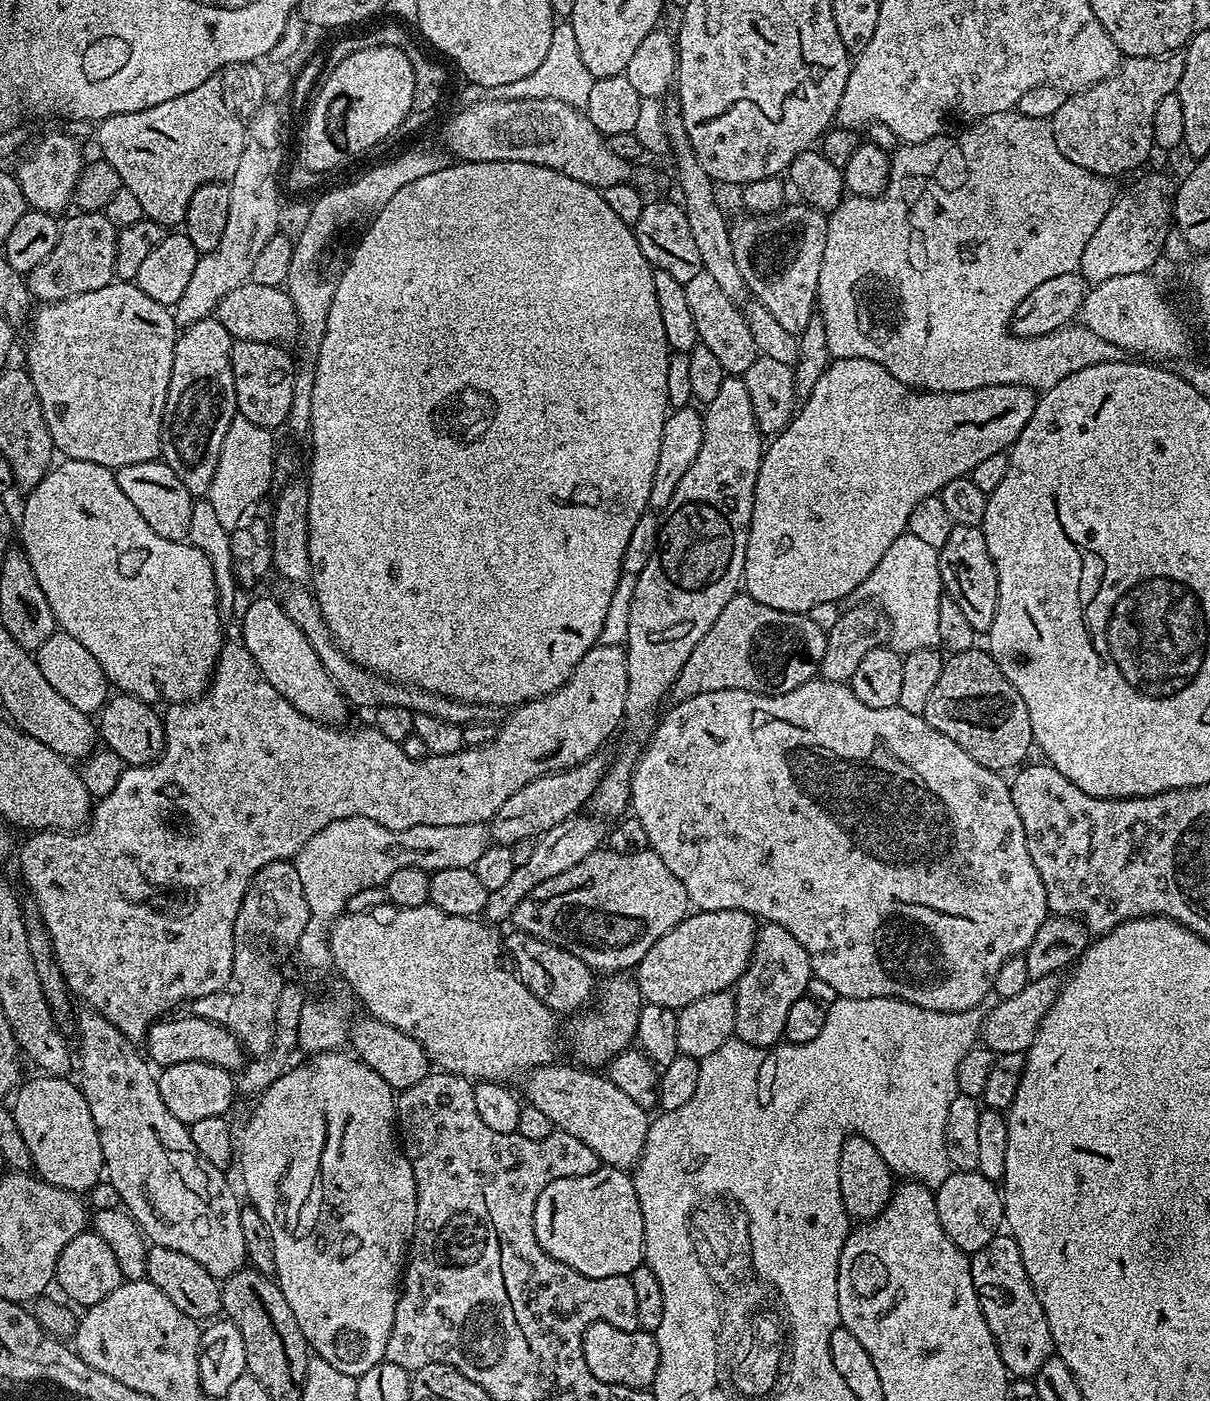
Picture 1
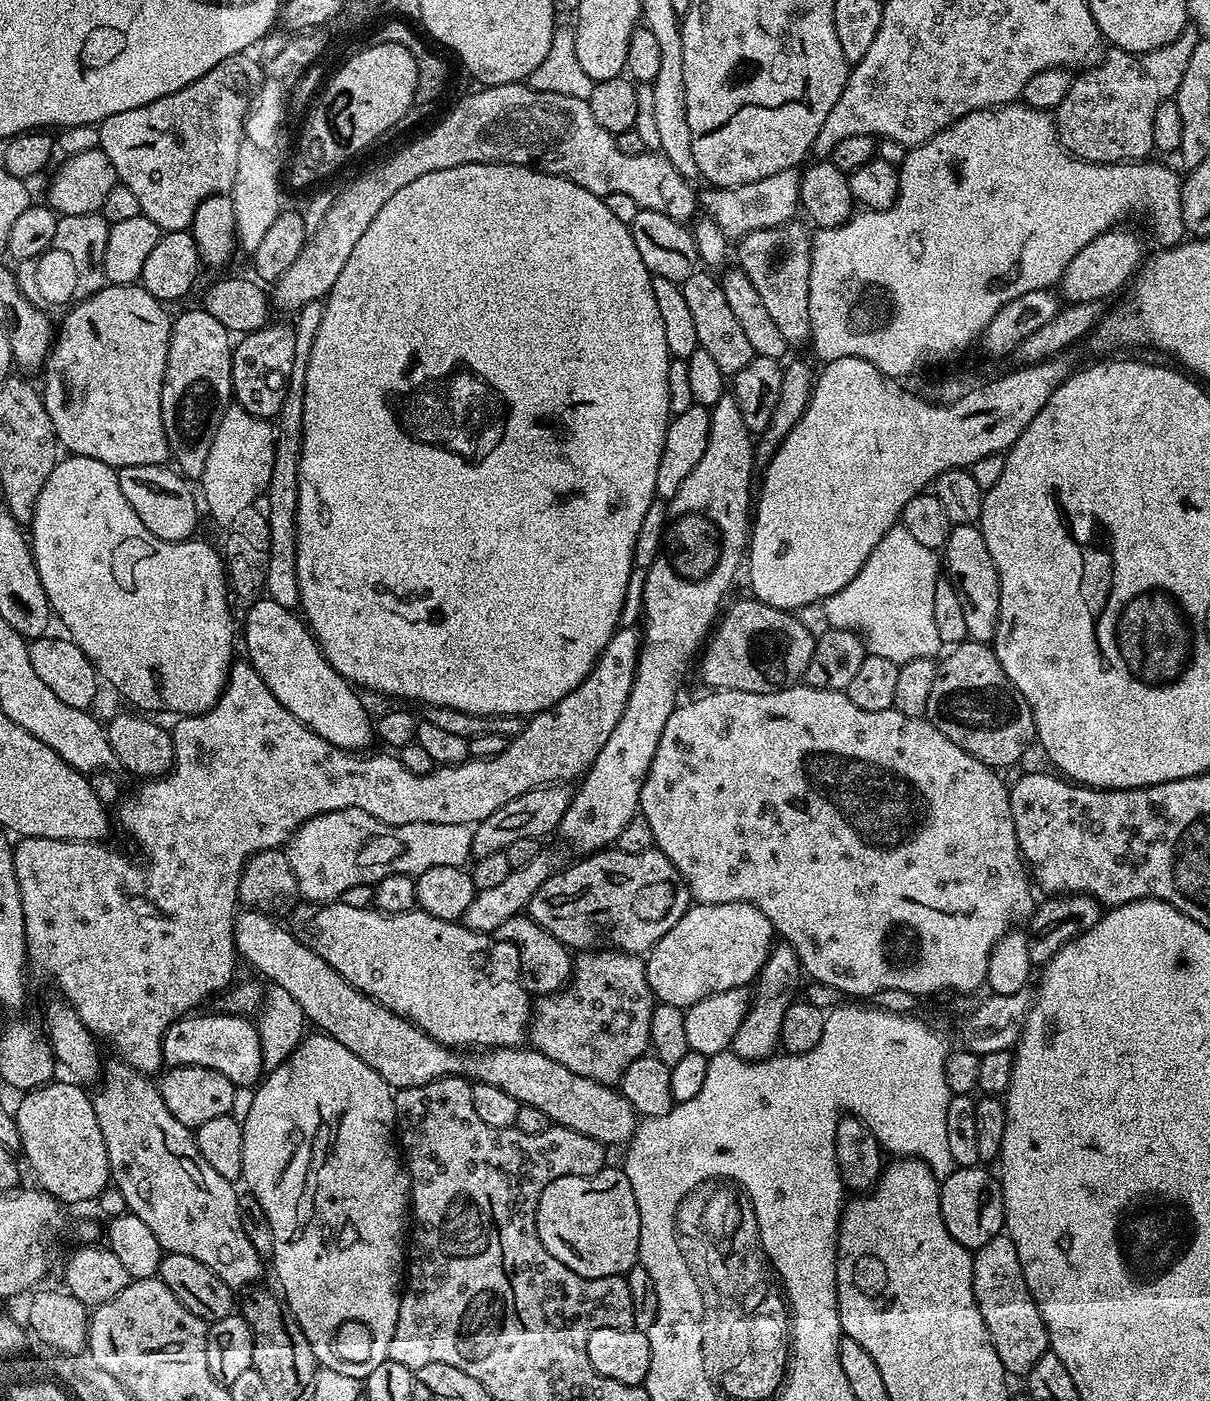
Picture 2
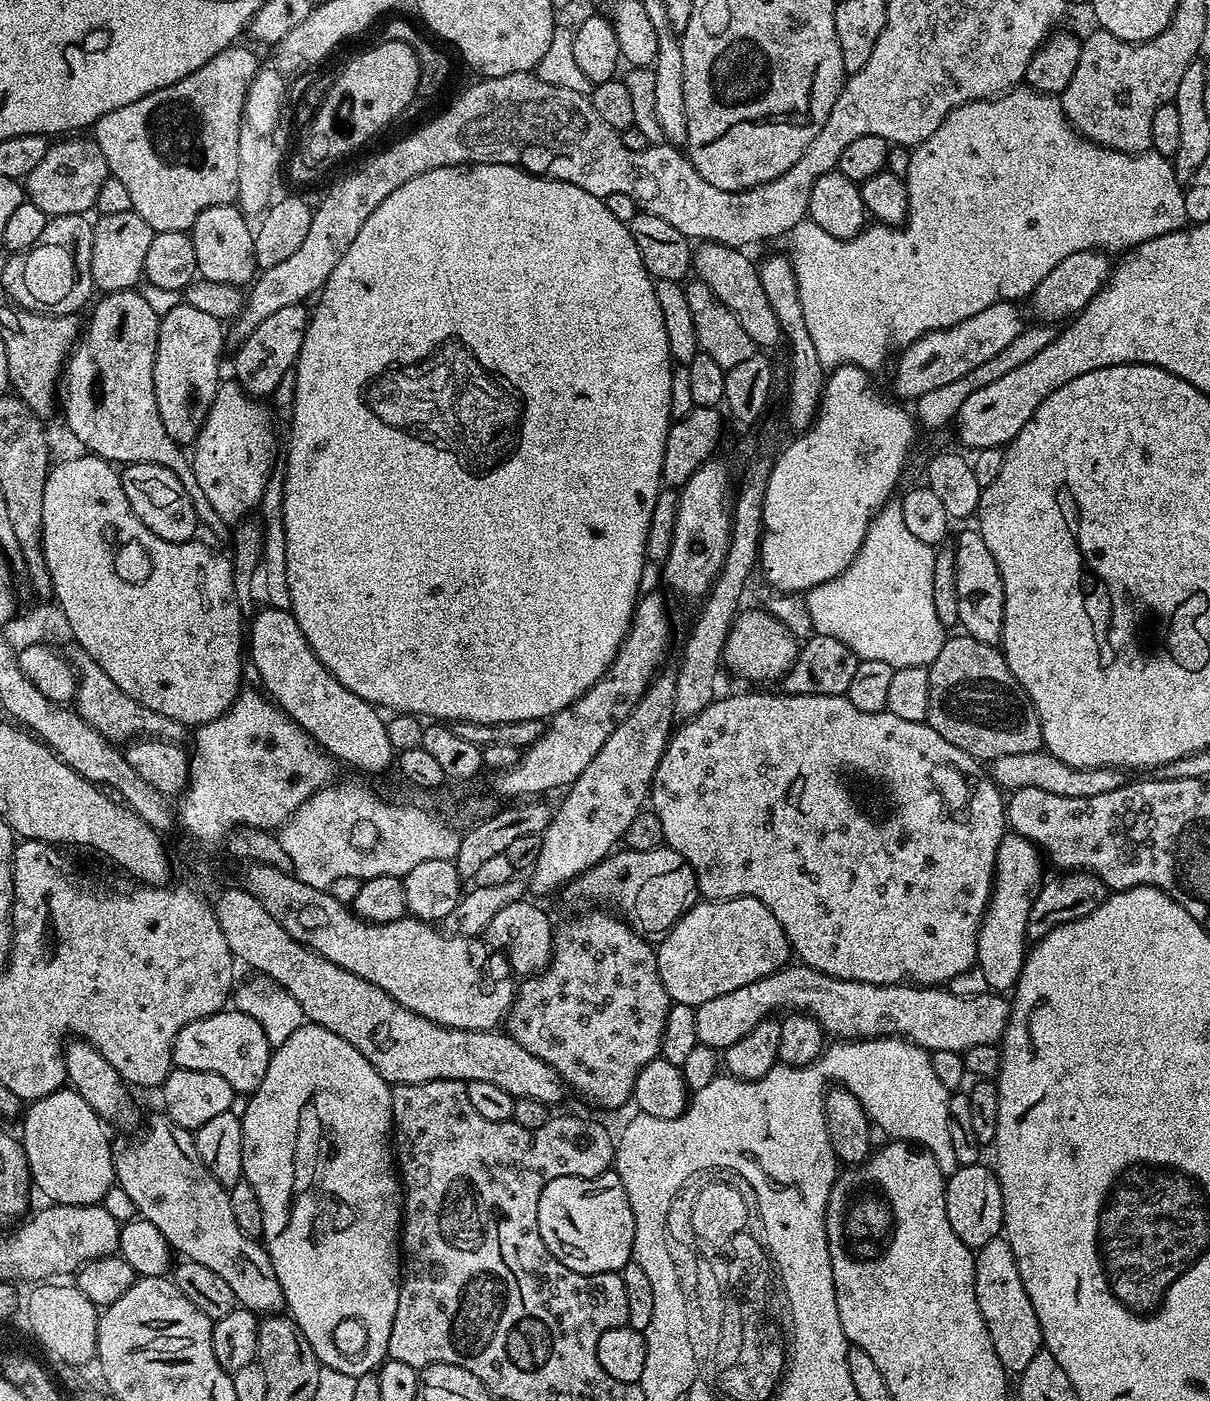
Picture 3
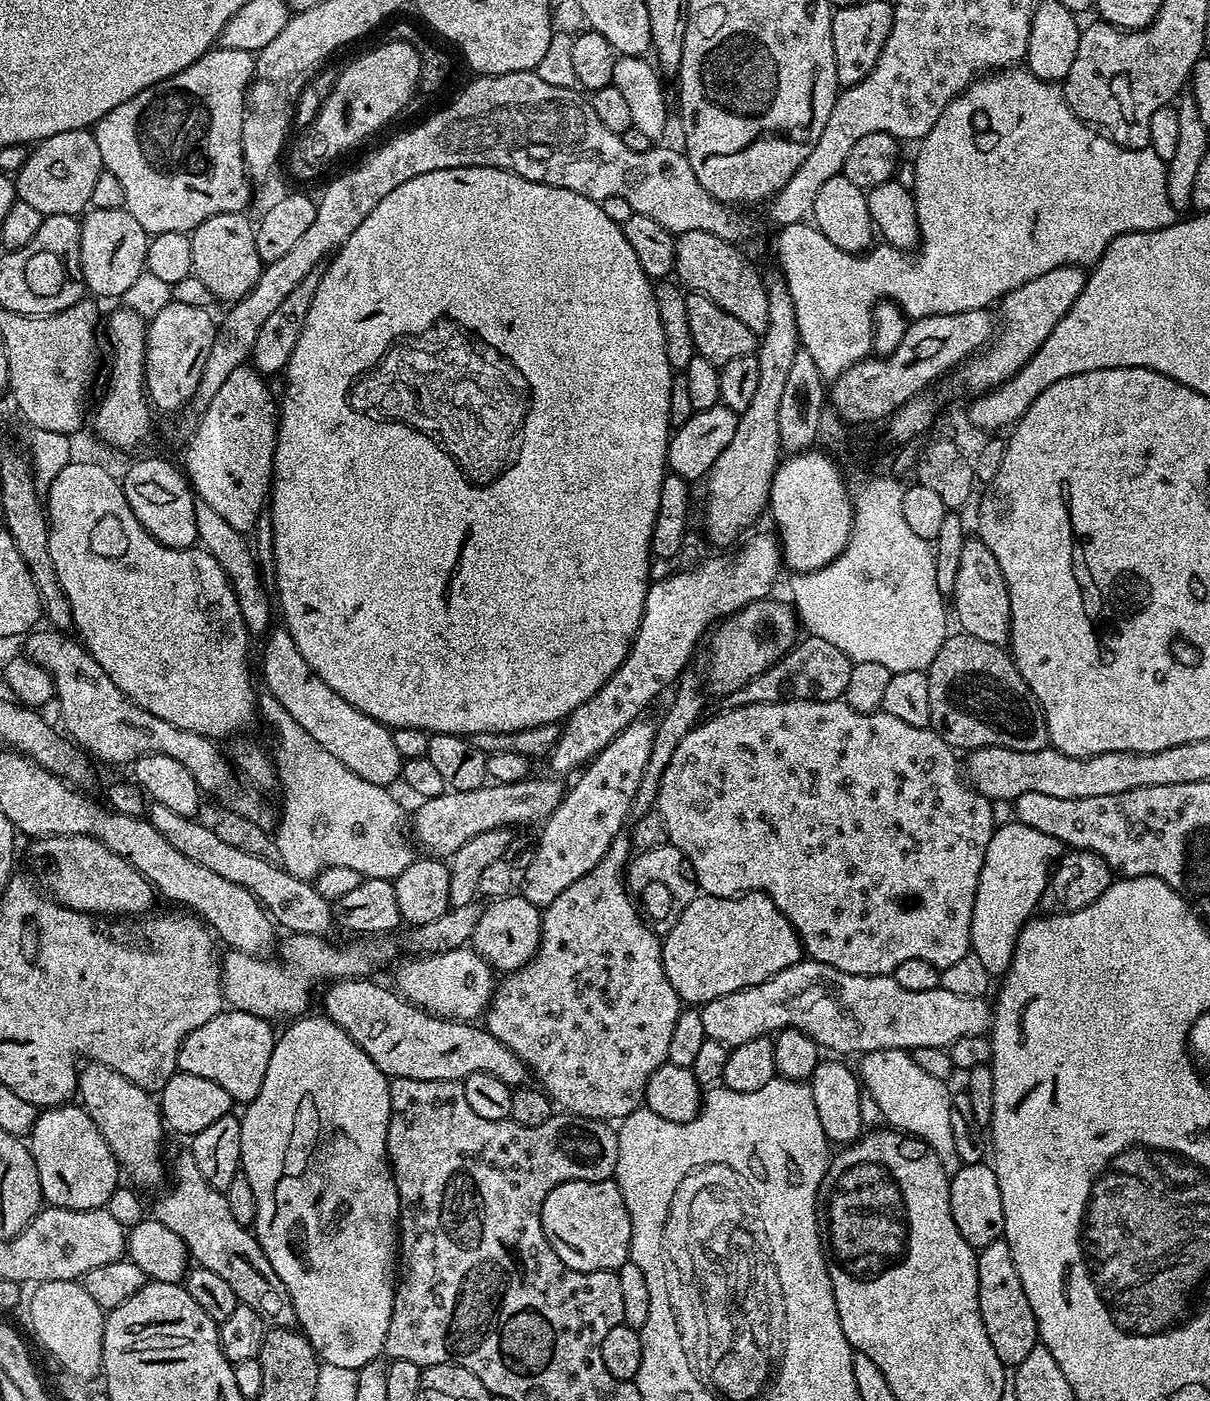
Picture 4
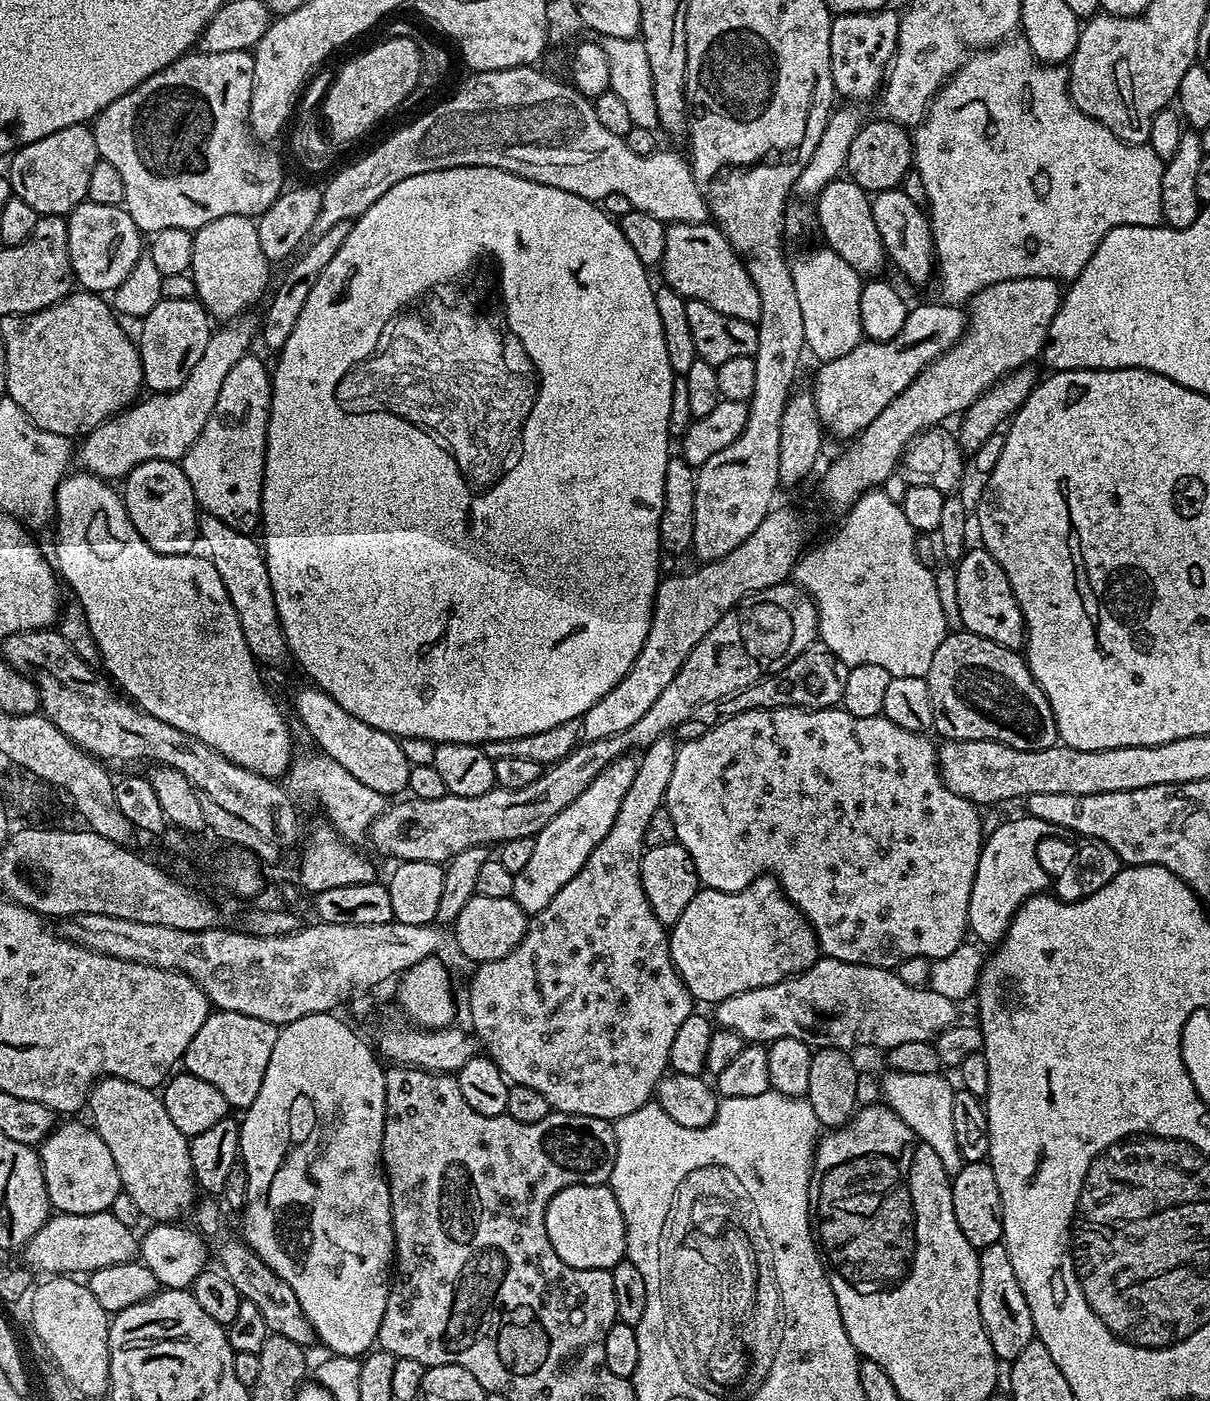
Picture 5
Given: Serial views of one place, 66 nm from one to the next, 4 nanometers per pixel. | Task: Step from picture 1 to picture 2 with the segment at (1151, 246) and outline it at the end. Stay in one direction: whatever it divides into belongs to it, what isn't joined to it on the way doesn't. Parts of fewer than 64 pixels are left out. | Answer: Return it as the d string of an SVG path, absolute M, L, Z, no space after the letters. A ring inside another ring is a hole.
M1113 226L1107 232L1098 234L1089 244L1081 244L1080 249L1072 254L1070 266L1064 268L1064 273L1058 285L1058 292L1068 304L1095 304L1104 301L1106 296L1112 295L1118 291L1120 287L1123 289L1128 281L1136 273L1136 269L1144 263L1146 259L1146 251L1144 252L1144 244L1131 232L1128 228L1120 228L1121 226Z

